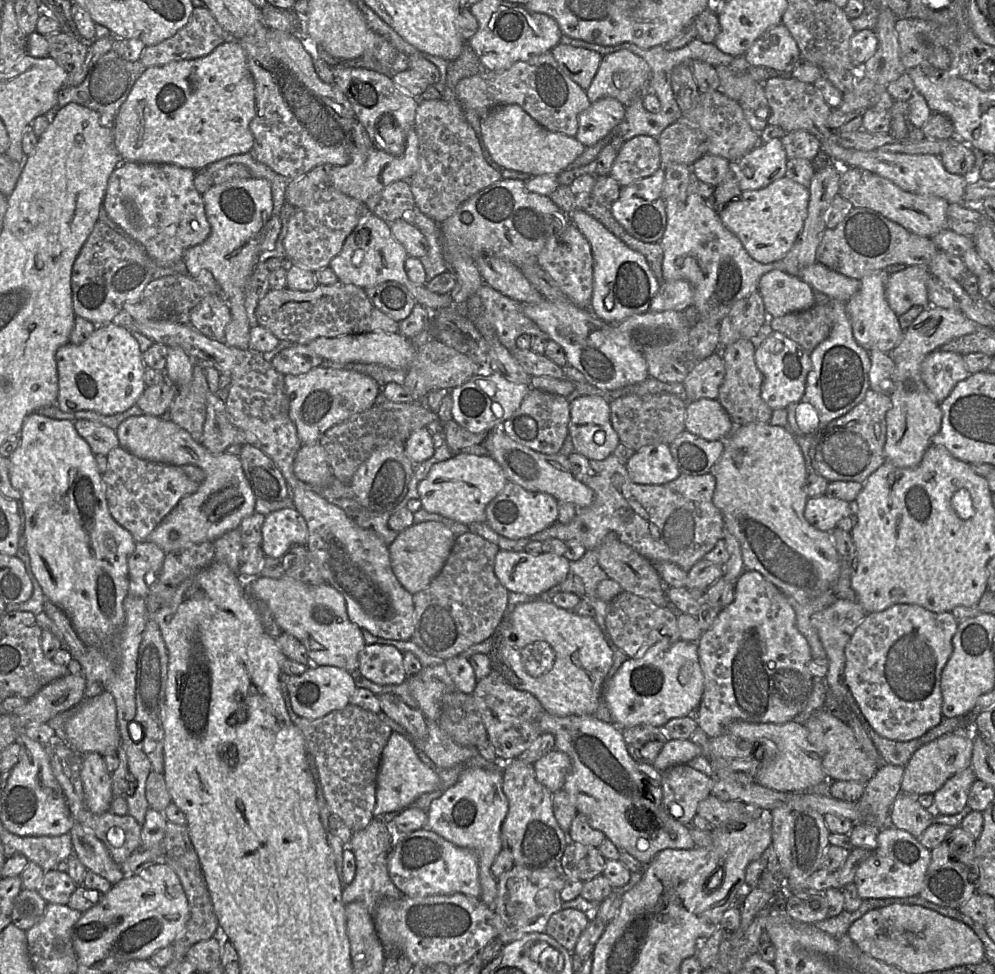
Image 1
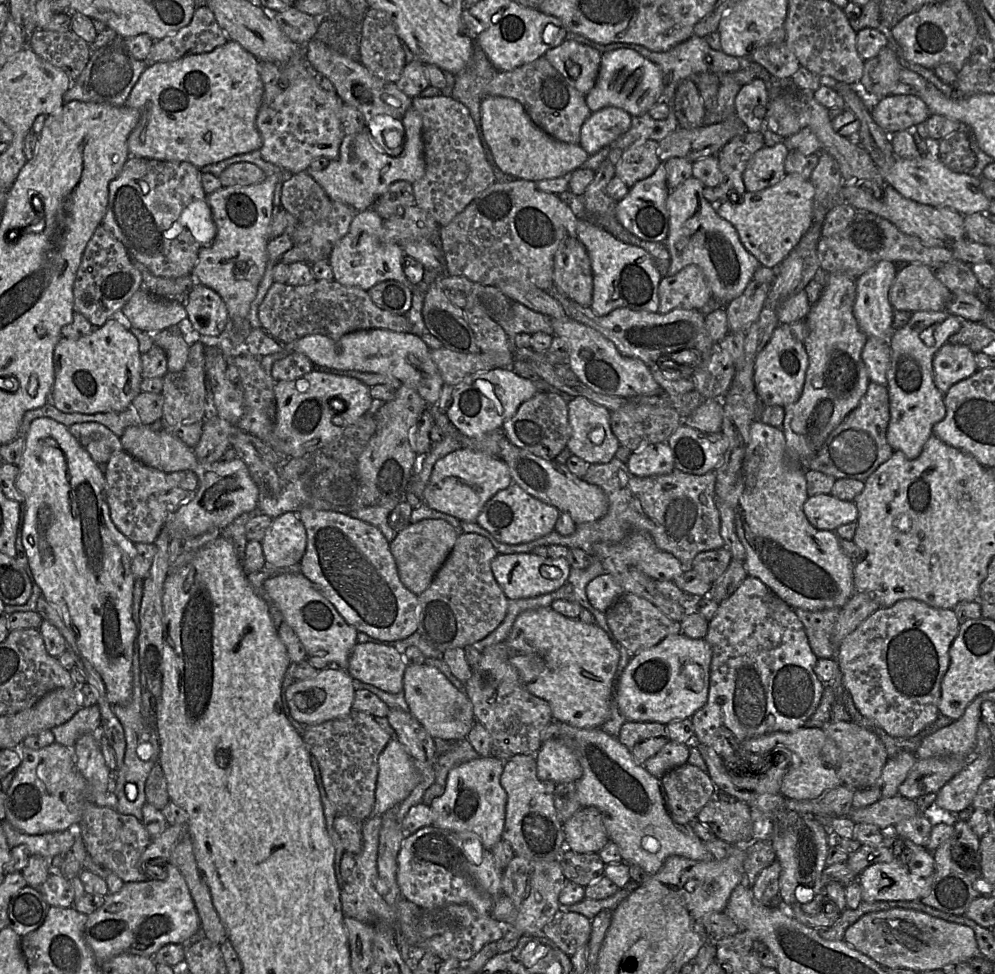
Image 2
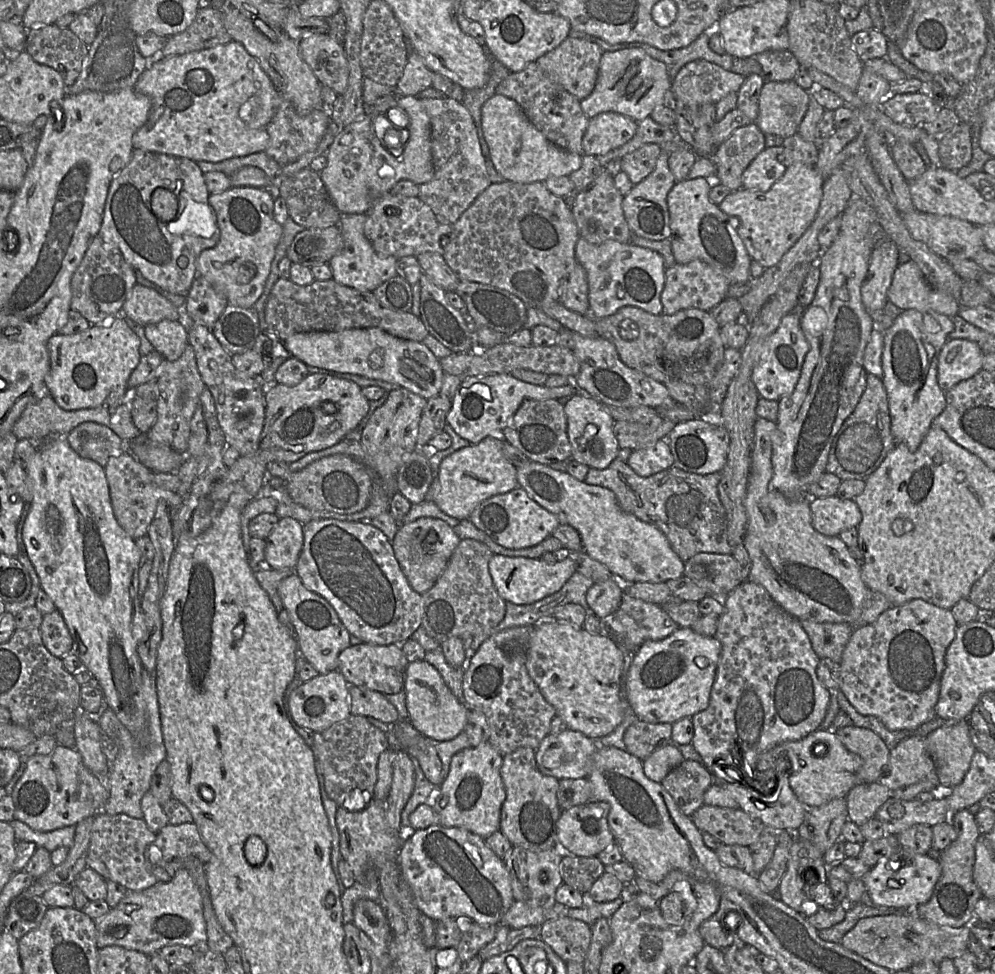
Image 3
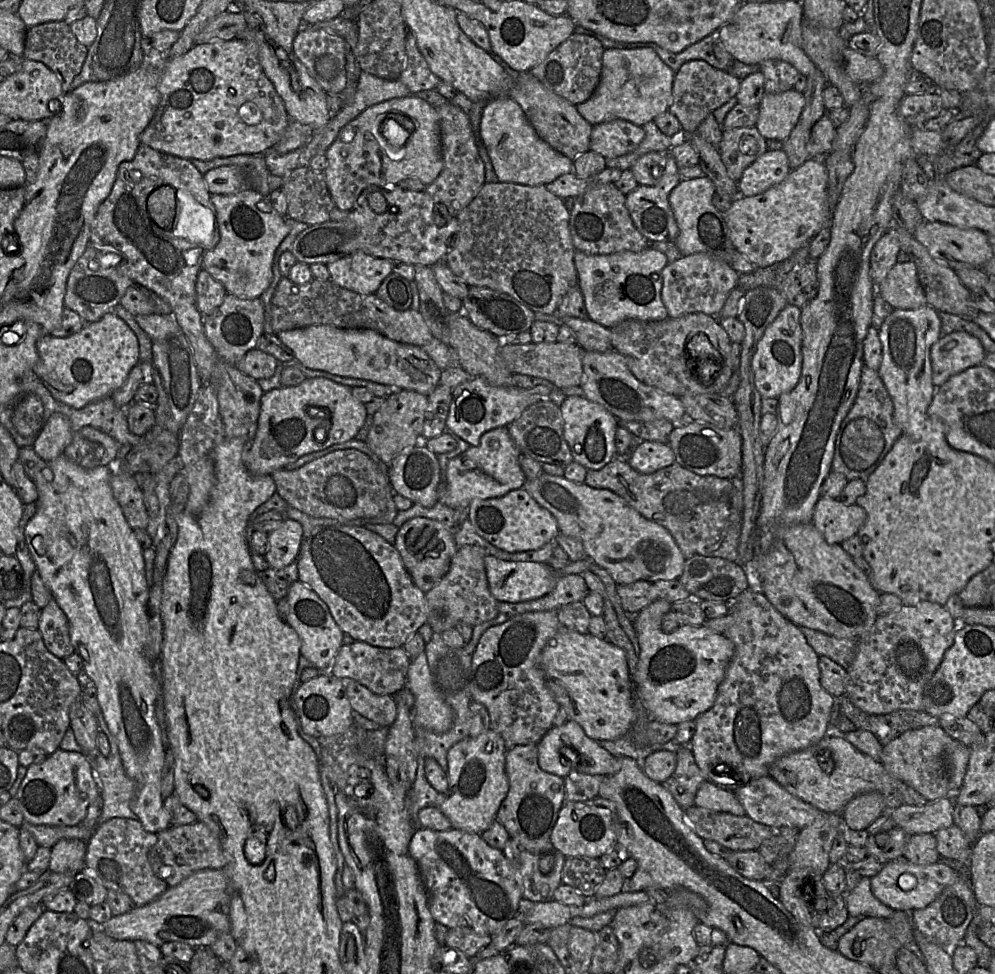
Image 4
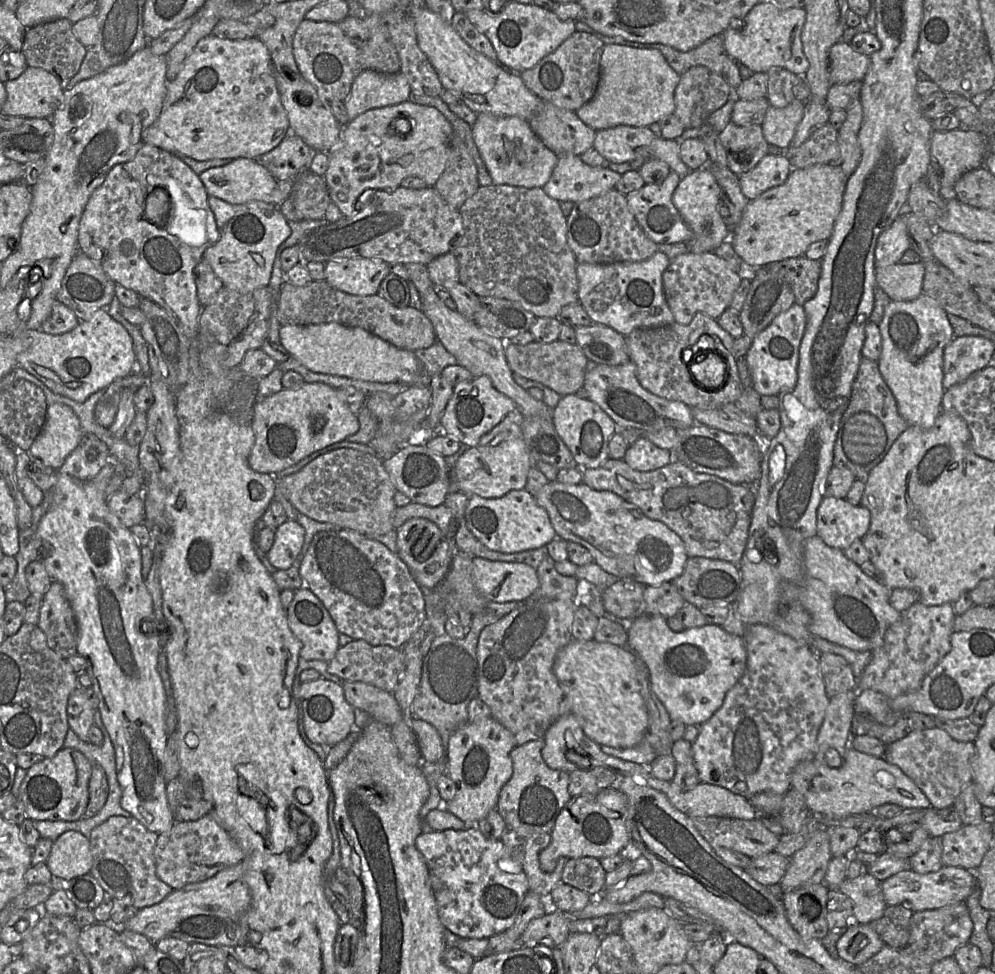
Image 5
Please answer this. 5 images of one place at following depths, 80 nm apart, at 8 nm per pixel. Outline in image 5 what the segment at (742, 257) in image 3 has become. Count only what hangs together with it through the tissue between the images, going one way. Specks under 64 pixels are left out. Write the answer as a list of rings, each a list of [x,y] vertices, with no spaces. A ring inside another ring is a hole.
[[[707,167],[691,170],[681,177],[673,192],[672,202],[693,233],[692,240],[686,242],[689,243],[691,252],[713,252],[724,241],[729,239],[730,234],[725,219],[721,217],[717,210],[719,200],[720,188]]]

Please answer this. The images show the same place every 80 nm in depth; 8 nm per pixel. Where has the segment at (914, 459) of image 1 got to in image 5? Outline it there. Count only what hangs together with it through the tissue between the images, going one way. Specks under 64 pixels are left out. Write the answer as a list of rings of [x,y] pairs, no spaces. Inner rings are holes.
[[[922,293],[912,301],[891,301],[878,325],[882,350],[879,371],[896,399],[900,416],[909,425],[931,428],[942,411],[943,353],[953,340],[947,313],[928,295]]]

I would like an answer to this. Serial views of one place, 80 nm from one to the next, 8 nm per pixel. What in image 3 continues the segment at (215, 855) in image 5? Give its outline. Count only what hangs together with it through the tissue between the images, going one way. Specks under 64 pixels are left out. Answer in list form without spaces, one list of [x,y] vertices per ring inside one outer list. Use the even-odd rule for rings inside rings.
[[[194,822],[167,824],[145,851],[147,870],[158,882],[169,882],[176,871],[183,868],[186,858],[193,856],[206,864],[211,852],[203,842]]]

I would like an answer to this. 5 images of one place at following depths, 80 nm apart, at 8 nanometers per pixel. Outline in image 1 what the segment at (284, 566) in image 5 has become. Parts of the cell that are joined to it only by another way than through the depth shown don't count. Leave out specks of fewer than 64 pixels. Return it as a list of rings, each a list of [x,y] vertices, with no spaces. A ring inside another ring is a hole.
[[[284,508],[265,516],[261,548],[265,556],[279,558],[294,546],[306,545],[308,528],[295,508]]]

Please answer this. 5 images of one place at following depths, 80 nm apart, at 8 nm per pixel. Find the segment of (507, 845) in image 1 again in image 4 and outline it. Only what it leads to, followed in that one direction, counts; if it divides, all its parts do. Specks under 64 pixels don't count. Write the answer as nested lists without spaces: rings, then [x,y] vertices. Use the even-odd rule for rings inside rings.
[[[537,744],[508,749],[505,771],[509,779],[509,790],[496,819],[504,826],[510,838],[519,842],[550,839],[558,814],[566,802],[564,778],[547,773],[539,767]]]

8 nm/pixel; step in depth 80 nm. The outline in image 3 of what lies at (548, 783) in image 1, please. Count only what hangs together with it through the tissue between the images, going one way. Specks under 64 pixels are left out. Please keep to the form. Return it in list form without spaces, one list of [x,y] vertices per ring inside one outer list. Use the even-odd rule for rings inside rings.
[[[567,728],[557,735],[548,734],[543,738],[540,745],[535,750],[536,764],[542,774],[546,776],[553,776],[558,780],[588,778],[591,771],[592,757],[597,748],[597,741],[585,736],[581,732],[573,731]]]

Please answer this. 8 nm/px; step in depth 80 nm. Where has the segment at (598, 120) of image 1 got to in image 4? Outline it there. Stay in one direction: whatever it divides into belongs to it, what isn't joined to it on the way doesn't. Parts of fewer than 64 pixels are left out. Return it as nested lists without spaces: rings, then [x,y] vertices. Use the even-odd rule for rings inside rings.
[[[615,119],[592,126],[589,147],[605,159],[616,158],[634,151],[644,137],[641,126]]]

